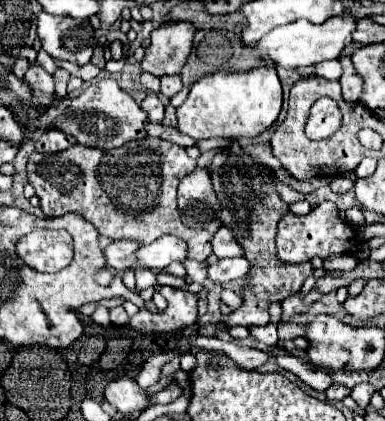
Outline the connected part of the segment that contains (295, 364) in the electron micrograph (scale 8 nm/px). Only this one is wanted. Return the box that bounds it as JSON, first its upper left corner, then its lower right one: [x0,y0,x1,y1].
[274,355,333,391]

